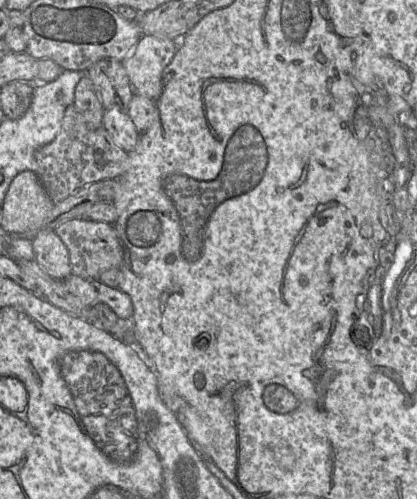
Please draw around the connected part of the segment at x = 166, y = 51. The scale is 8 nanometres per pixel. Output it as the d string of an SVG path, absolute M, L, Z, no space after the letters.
M143 35L128 56L121 61L134 94L156 100L161 92L161 78L165 67L171 62L178 48L179 40L162 36Z

